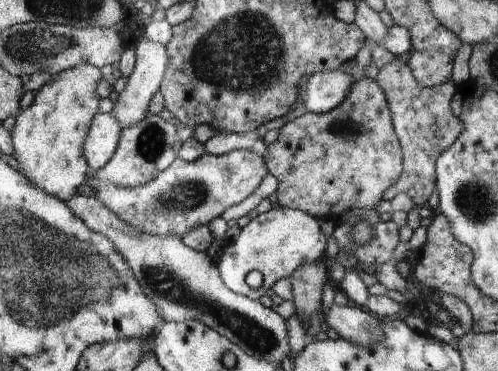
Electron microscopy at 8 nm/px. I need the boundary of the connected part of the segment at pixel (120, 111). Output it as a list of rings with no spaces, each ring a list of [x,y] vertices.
[[[146,37],[132,42],[135,50],[135,68],[130,77],[117,85],[118,101],[110,113],[122,125],[122,130],[136,125],[146,118],[149,113],[150,102],[159,92],[168,63],[168,54],[164,45],[152,42]]]

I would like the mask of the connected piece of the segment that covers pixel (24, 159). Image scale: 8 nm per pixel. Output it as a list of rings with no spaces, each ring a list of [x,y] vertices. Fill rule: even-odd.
[[[90,64],[54,76],[53,81],[38,90],[34,102],[17,115],[14,130],[10,133],[13,157],[24,172],[23,177],[60,201],[73,199],[88,186],[90,169],[83,144],[98,112],[95,92],[98,80],[100,70]]]

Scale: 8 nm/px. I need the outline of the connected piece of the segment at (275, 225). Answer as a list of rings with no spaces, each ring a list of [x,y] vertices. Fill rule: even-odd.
[[[287,207],[273,208],[269,212],[260,213],[252,220],[244,220],[238,237],[228,244],[219,261],[215,262],[224,285],[231,292],[260,301],[278,280],[290,277],[296,268],[305,263],[325,259],[327,239],[317,220],[318,218],[299,209]],[[254,270],[264,277],[264,284],[257,290],[248,287],[245,282],[245,277]]]

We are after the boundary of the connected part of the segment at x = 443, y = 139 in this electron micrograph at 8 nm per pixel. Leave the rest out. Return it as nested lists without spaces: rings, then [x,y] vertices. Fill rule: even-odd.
[[[396,57],[388,66],[379,68],[376,80],[380,83],[391,112],[392,124],[400,141],[403,169],[398,182],[384,192],[382,199],[392,200],[400,193],[406,193],[414,204],[427,206],[428,198],[436,188],[435,164],[437,158],[448,150],[462,134],[464,124],[452,112],[452,97],[456,94],[456,85],[452,80],[435,87],[418,84],[405,58]]]

